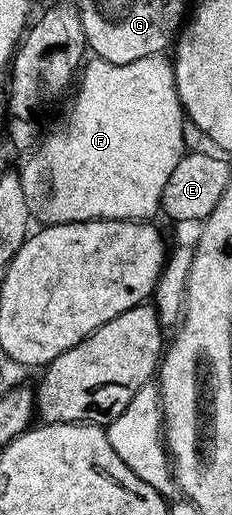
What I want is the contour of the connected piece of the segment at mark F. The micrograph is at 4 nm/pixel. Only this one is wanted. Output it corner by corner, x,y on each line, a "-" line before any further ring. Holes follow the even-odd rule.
162,53
147,55
146,58
136,59
129,63
109,63
101,57
92,57
86,61
82,69
77,87
77,94
67,125
63,129
49,133
38,143
38,146
25,158
22,168
18,169
23,200
26,203
30,219
39,226
70,224
71,222
89,220
133,220
148,221
154,213
160,211
161,196
171,173
182,160
186,150
183,144
182,122
185,119
184,108
178,98
175,86
174,70
170,59
-
47,180
53,190
53,200
47,200

